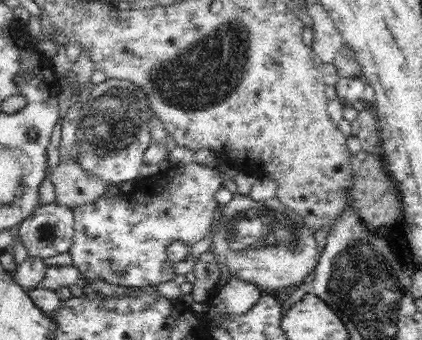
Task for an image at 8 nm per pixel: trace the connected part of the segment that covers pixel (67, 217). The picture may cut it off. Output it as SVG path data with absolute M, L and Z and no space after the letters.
M50 203L36 207L35 211L21 224L19 238L32 256L52 258L56 254L69 252L74 244L75 209Z

